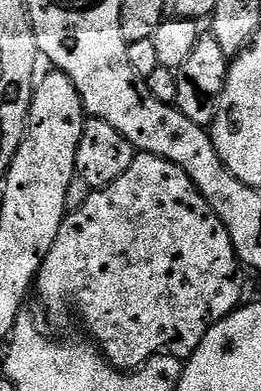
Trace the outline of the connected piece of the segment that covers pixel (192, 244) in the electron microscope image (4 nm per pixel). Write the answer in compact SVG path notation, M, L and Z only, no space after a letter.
M142 152L136 155L130 170L126 170L122 178L110 182L110 186L105 188L89 191L88 197L79 201L64 217L62 230L58 230L58 238L54 238L54 246L50 246L50 254L46 254L46 262L42 262L40 275L36 277L34 288L37 293L40 291L41 302L52 312L64 312L73 304L77 314L84 319L89 334L96 339L93 340L95 347L103 352L104 357L115 368L135 370L150 358L161 354L181 358L192 356L194 350L198 350L202 338L206 338L208 331L222 318L226 318L231 312L241 307L242 276L240 272L242 273L242 265L240 259L236 257L236 251L226 226L222 226L218 214L214 214L214 210L206 202L203 194L196 189L194 182L190 182L190 178L186 178L186 174L178 170L178 166Z

